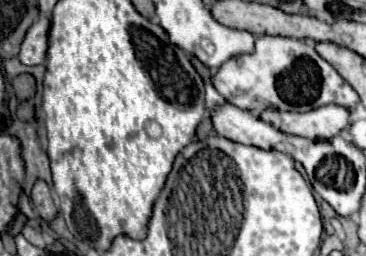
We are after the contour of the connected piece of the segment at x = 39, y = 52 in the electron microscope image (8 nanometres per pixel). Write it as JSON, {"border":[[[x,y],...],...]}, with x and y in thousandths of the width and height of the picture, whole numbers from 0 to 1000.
{"border":[[[115,66],[104,90],[93,90],[77,121],[71,145],[60,160],[60,191],[55,191],[55,246],[93,262],[93,254],[115,254],[120,223],[126,223],[126,184],[131,184],[131,66]]]}

